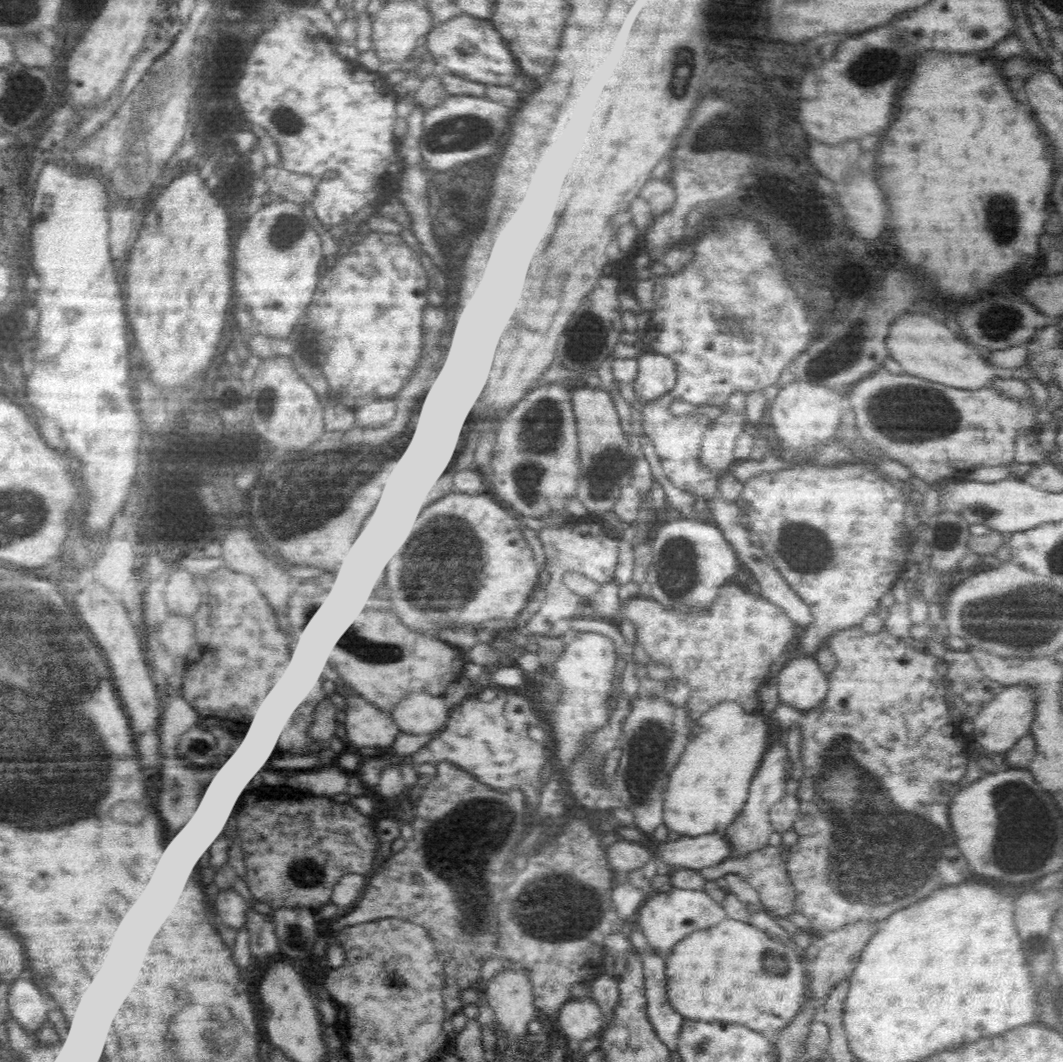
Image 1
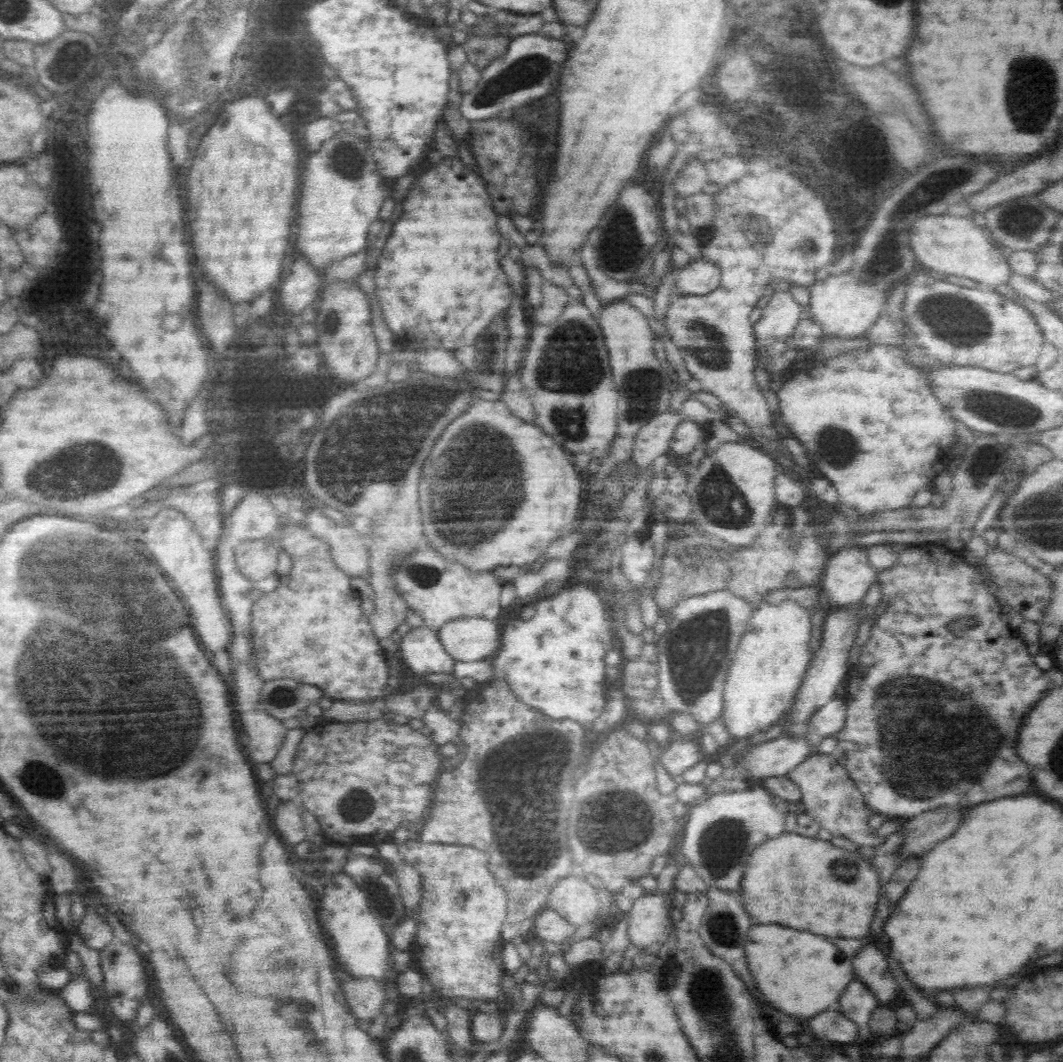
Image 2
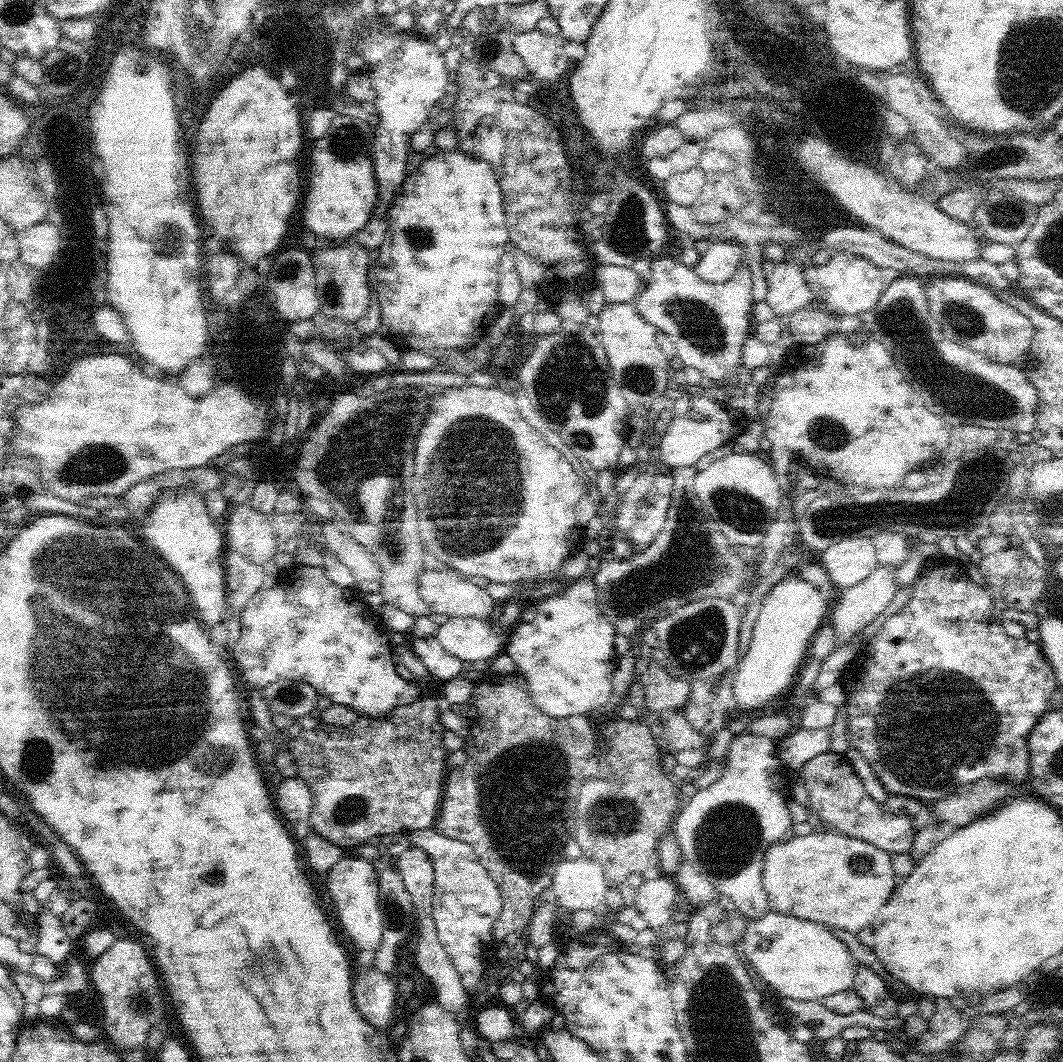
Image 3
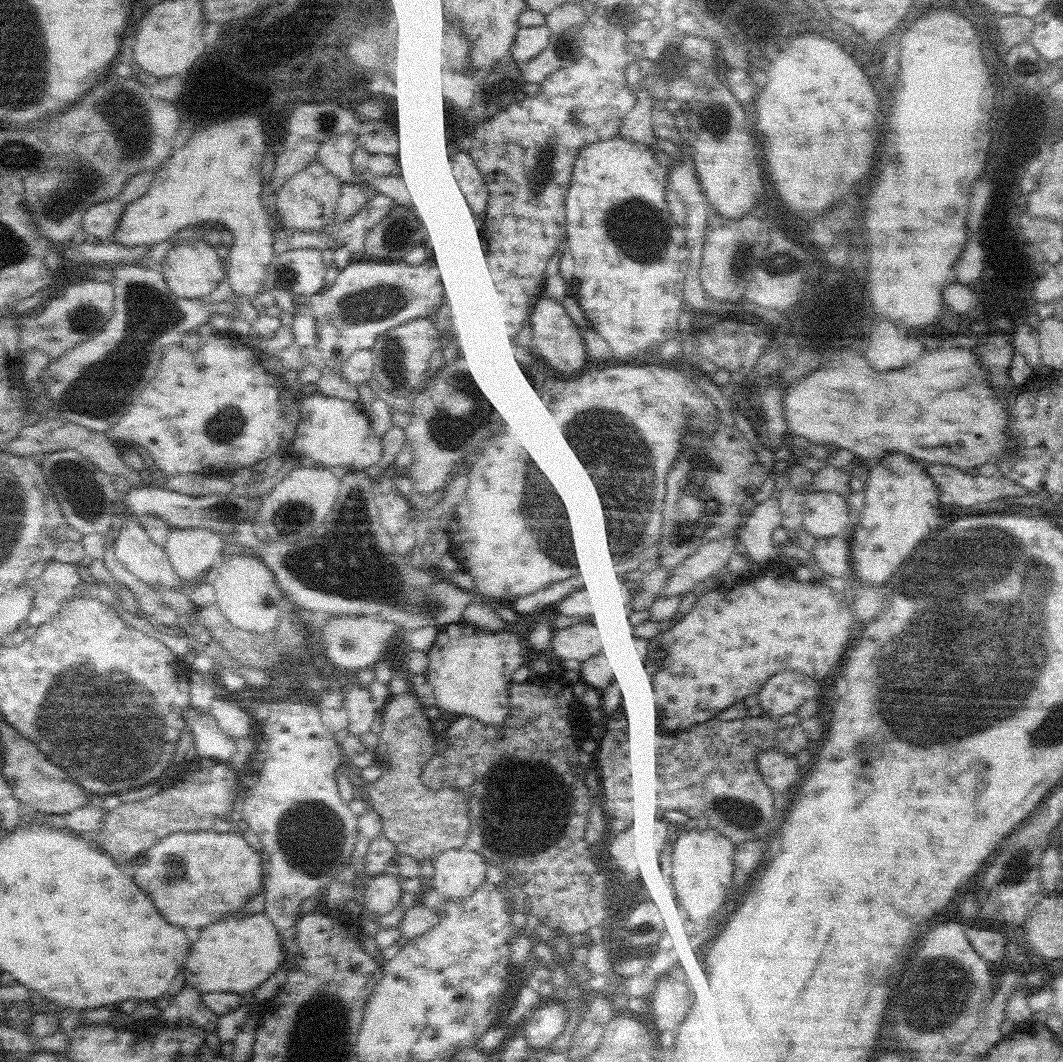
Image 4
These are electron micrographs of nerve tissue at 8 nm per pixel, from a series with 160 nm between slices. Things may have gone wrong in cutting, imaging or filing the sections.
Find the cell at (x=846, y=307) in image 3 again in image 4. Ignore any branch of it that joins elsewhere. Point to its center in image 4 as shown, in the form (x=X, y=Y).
(x=192, y=269)

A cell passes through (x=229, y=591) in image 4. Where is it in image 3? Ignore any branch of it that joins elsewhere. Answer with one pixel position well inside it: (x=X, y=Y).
(x=790, y=617)

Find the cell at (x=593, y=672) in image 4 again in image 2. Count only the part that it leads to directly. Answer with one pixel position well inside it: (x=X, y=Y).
(x=421, y=651)

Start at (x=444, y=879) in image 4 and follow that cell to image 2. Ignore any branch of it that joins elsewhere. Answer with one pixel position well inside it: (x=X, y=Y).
(x=577, y=900)

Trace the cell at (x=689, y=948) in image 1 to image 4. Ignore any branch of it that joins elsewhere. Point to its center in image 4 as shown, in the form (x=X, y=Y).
(x=194, y=878)

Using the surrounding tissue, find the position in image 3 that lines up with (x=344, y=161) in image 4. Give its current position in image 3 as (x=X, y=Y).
(x=694, y=153)

